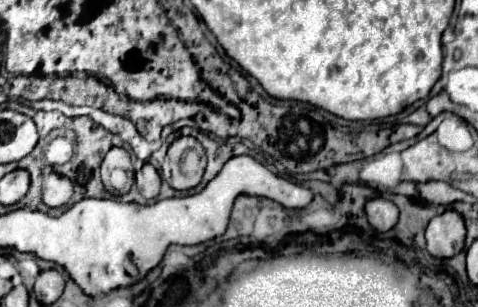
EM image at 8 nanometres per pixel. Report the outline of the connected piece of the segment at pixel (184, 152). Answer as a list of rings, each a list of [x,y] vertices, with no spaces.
[[[180,137],[168,147],[166,161],[160,169],[162,179],[172,189],[192,189],[202,181],[206,153],[194,137]]]

